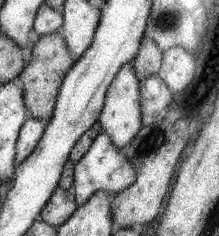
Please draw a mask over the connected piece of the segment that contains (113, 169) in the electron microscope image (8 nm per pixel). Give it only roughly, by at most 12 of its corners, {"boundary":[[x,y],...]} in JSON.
{"boundary":[[101,131],[75,162],[78,205],[136,182],[133,162]]}

